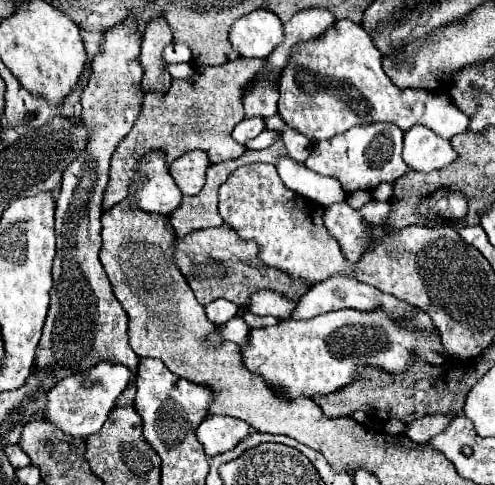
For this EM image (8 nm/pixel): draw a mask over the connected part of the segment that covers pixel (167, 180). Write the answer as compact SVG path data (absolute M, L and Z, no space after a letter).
M148 153L138 167L140 181L130 187L130 195L136 197L138 207L148 213L170 215L180 205L180 189L176 187L168 165L164 161L164 153Z

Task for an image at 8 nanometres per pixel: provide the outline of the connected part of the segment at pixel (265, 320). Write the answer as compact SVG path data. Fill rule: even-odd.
M244 311L242 313L242 319L246 321L246 325L248 327L268 327L268 325L276 325L278 323L278 319L276 317L258 317L258 315L254 315L254 313L250 313L250 311Z

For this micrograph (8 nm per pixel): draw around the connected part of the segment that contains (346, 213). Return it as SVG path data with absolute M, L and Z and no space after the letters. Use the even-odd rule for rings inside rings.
M346 201L324 209L324 225L332 239L338 241L348 263L358 263L370 241L370 225Z

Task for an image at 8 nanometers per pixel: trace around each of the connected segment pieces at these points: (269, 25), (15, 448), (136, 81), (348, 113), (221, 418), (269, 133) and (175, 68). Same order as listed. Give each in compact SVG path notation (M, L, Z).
M258 9L238 19L230 31L230 43L242 57L268 57L284 39L284 27L276 15Z
M7 445L5 447L5 453L12 467L16 467L16 469L30 465L30 459L28 459L28 455L20 449L20 445Z
M128 15L120 25L110 27L102 35L102 47L92 59L92 73L90 79L82 91L82 119L84 125L90 131L90 141L88 147L84 149L84 155L80 159L72 161L68 169L64 171L62 177L62 189L56 197L56 257L54 257L54 267L52 267L52 277L54 277L54 287L50 291L50 309L46 317L46 325L42 331L40 339L40 351L36 357L36 367L50 365L56 371L56 377L62 379L64 375L72 375L72 371L84 371L92 367L94 363L100 361L114 361L114 363L124 363L132 369L136 375L136 365L138 357L128 345L128 319L126 311L118 303L118 299L112 293L112 287L108 283L108 277L104 273L104 267L100 263L100 195L104 195L104 187L108 183L108 163L112 157L112 151L116 149L116 143L124 139L132 125L136 123L140 111L142 111L142 99L144 91L140 87L144 69L140 65L140 45L142 45L142 29L136 23L136 15Z
M336 21L320 39L300 43L278 81L278 113L286 125L310 141L330 139L360 123L386 121L402 131L422 123L440 137L454 137L468 129L468 119L452 105L444 91L412 91L396 87L382 71L382 55L362 25Z
M208 415L196 431L198 441L202 443L208 457L234 449L250 433L252 427L246 421L226 417L226 415Z
M264 130L258 137L253 140L248 141L245 144L247 149L261 150L265 149L276 142L278 139L281 139L282 135L278 131L274 130Z
M176 63L176 65L168 65L168 71L174 79L188 79L188 75L192 75L192 65L190 63Z

